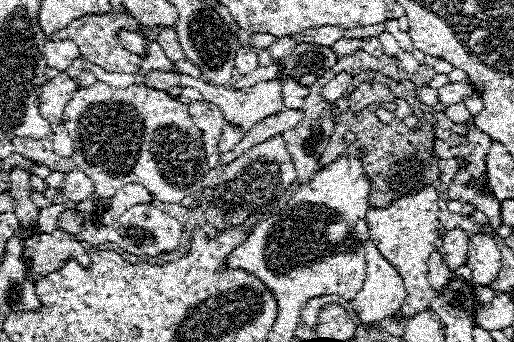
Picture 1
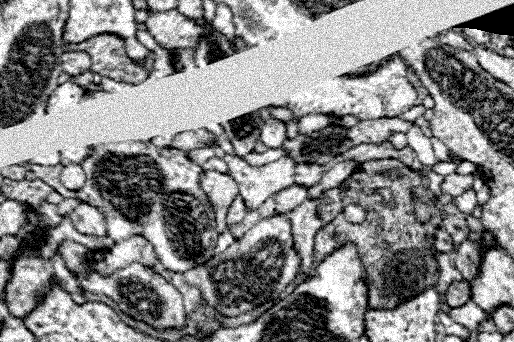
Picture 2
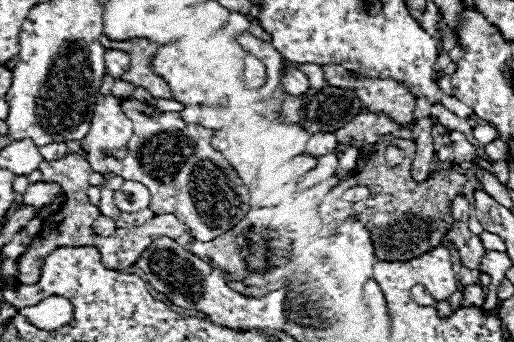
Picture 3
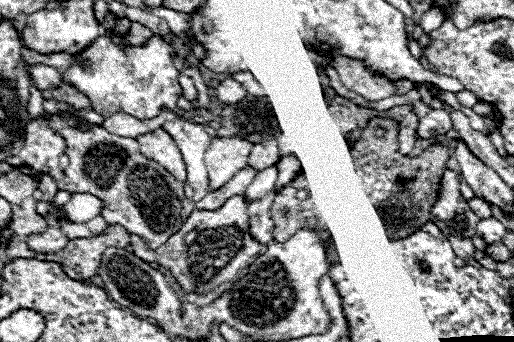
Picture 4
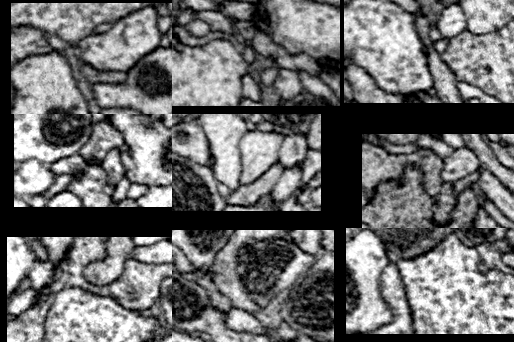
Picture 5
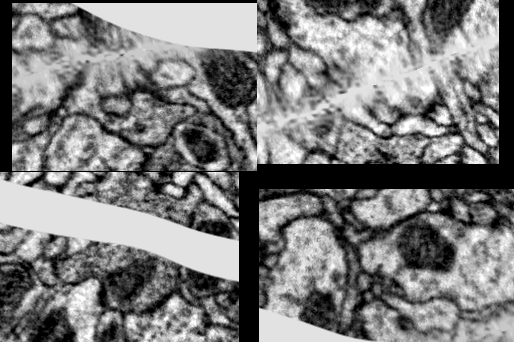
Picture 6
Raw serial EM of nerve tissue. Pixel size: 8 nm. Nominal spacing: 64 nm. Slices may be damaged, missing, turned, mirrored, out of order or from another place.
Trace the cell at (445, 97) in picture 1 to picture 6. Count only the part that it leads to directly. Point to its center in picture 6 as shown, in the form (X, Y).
(447, 146)

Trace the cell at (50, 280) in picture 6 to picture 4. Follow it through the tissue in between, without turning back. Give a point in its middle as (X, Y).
(261, 226)

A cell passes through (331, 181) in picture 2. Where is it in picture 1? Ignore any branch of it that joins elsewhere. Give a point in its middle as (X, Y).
(341, 84)

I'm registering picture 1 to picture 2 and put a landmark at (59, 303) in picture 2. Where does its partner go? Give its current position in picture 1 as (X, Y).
(64, 263)

